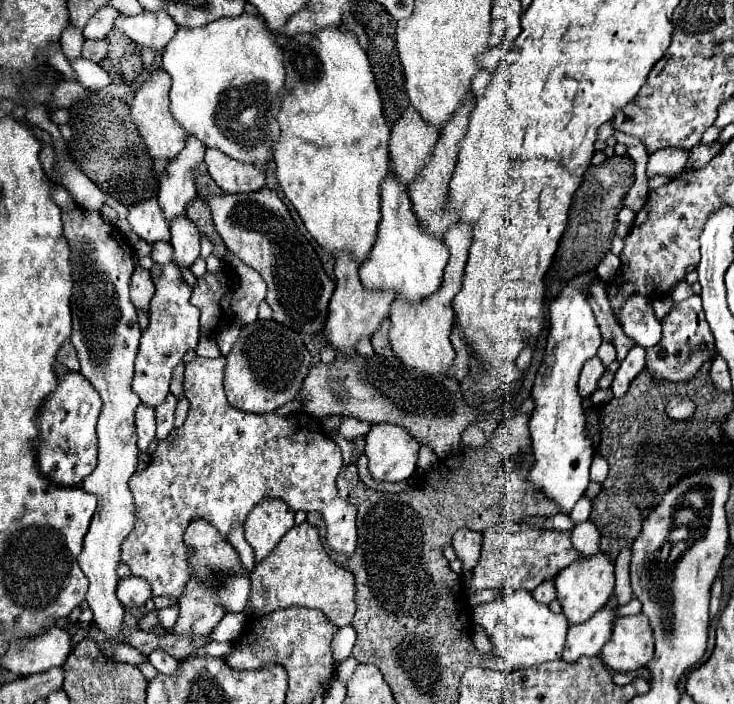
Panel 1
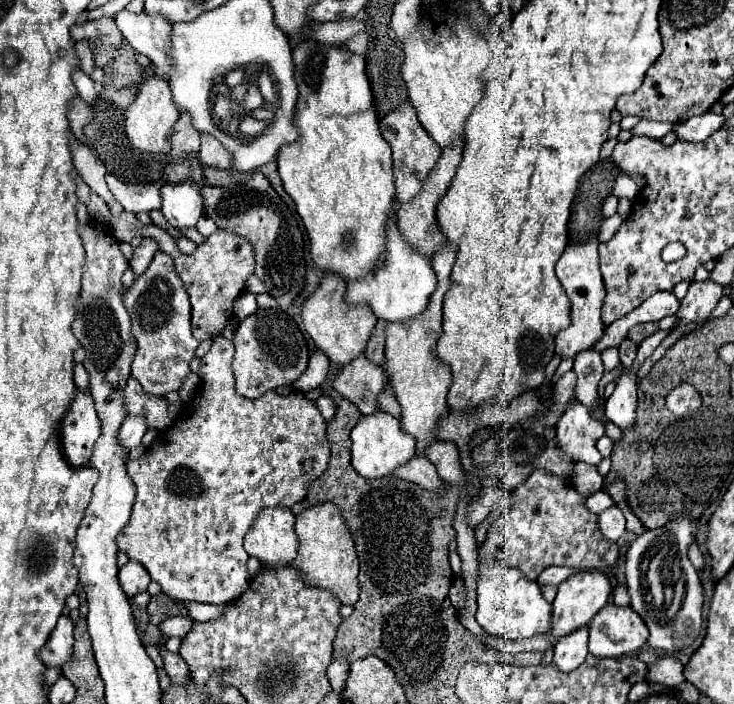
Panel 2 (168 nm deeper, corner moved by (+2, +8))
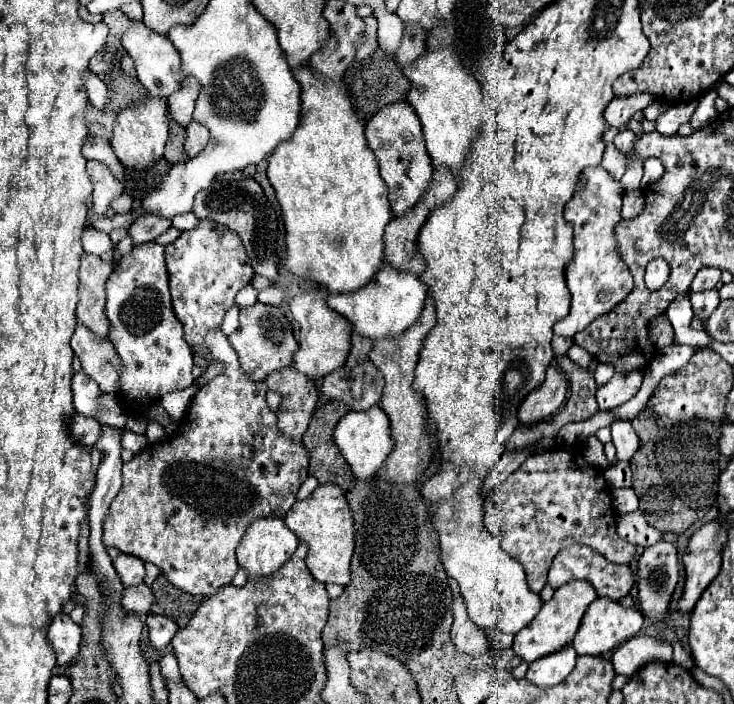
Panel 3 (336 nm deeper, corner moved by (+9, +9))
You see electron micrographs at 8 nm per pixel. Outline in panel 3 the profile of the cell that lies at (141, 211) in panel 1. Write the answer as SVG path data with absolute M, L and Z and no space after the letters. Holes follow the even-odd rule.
M87 160L87 172L89 172L89 178L95 186L95 190L93 190L93 208L91 208L91 214L87 216L87 224L91 224L93 220L97 220L105 214L105 210L109 208L113 198L123 194L123 186L121 186L121 182L117 182L113 178L111 170L103 162Z

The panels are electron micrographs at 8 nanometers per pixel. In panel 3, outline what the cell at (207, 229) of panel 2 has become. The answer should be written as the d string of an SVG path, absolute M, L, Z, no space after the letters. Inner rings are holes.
M185 212L185 214L179 214L179 216L175 216L175 220L173 220L173 226L177 228L177 230L191 230L195 224L197 224L199 220L193 216L193 212Z

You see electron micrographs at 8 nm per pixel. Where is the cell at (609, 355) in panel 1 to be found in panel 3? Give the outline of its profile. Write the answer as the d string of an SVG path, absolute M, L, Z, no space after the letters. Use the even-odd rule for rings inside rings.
M597 364L597 368L595 368L595 380L597 380L597 384L599 386L603 386L603 384L607 384L609 380L611 380L611 376L615 374L615 370L611 368L611 364Z

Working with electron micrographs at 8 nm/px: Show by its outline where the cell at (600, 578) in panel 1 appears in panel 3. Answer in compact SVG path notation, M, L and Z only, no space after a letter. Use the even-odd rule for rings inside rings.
M573 580L563 584L563 588L557 588L553 598L549 602L543 604L543 608L539 610L539 614L535 616L535 620L531 620L531 624L527 624L527 628L521 628L515 634L515 642L513 642L513 652L517 656L521 656L525 662L535 662L547 654L559 652L559 648L567 648L573 638L575 632L581 624L581 618L587 610L587 606L597 598L595 588L591 588L591 584L587 584L585 580Z

